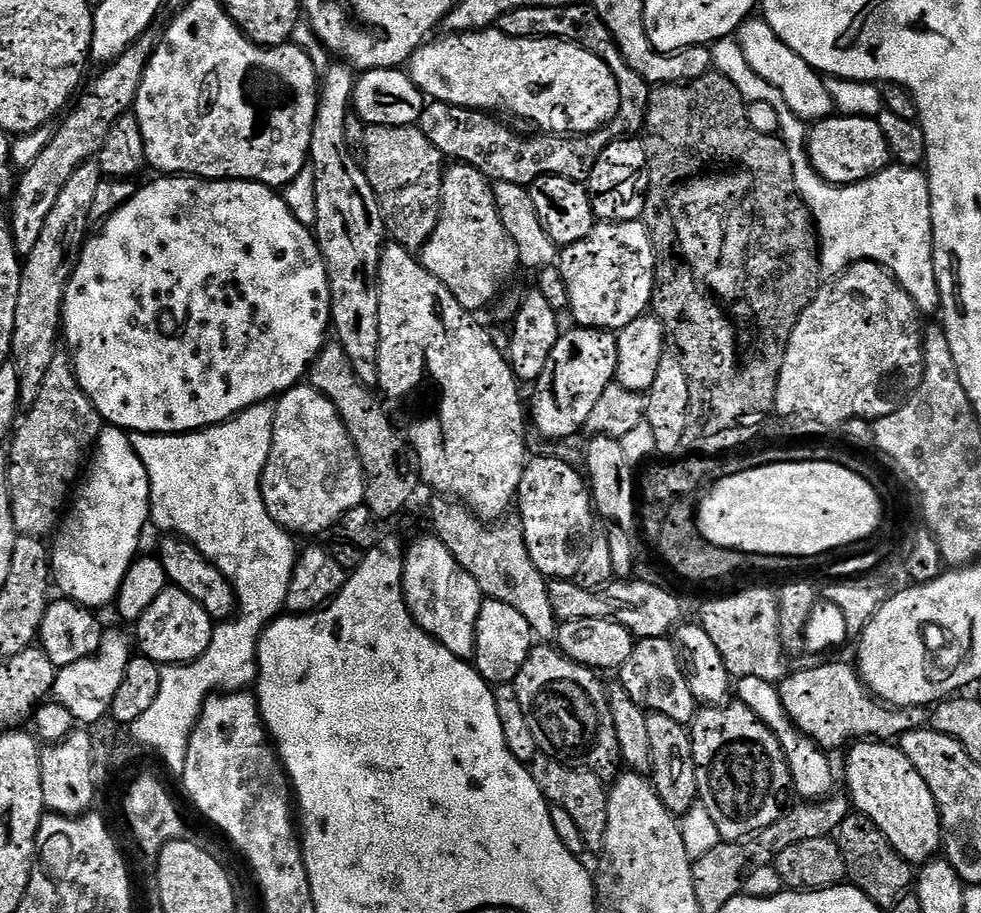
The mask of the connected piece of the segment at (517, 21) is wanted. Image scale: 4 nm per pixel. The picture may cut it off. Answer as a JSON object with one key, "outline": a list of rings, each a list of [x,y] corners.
{"outline":[[[577,6],[575,8],[519,8],[500,19],[499,31],[514,38],[555,38],[558,40],[571,40],[580,44],[586,50],[590,50],[614,74],[618,82],[618,94],[620,95],[620,109],[618,114],[609,122],[606,132],[612,138],[636,138],[643,133],[644,123],[648,117],[648,107],[652,97],[652,88],[622,58],[610,30],[598,18],[598,14],[590,6]]]}

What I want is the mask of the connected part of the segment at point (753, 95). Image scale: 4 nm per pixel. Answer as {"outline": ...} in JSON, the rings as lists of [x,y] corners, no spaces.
{"outline":[[[735,35],[725,36],[724,39],[716,41],[711,45],[712,66],[715,71],[720,72],[743,94],[748,104],[754,102],[767,102],[778,110],[778,122],[780,123],[779,135],[784,141],[786,150],[790,150],[790,162],[794,162],[794,182],[798,186],[798,194],[804,200],[816,222],[816,230],[820,233],[820,270],[825,277],[835,278],[841,272],[849,268],[851,264],[859,260],[873,260],[875,264],[881,264],[895,276],[899,284],[906,290],[906,294],[912,296],[917,308],[925,317],[932,316],[941,311],[940,287],[934,274],[934,258],[932,257],[932,199],[930,198],[930,186],[927,175],[920,168],[903,169],[904,176],[888,176],[881,174],[871,176],[869,180],[862,180],[859,184],[828,184],[812,169],[812,163],[808,157],[808,133],[809,125],[800,120],[786,106],[782,94],[766,82],[766,78],[758,78],[754,70],[746,62],[742,54],[742,46]]]}

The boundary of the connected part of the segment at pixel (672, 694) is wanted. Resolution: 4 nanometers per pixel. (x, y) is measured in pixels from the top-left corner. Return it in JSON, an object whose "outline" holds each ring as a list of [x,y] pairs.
{"outline":[[[668,636],[637,640],[630,658],[618,670],[618,683],[630,698],[649,714],[674,718],[674,722],[688,726],[696,718],[698,705],[684,677],[680,653]]]}

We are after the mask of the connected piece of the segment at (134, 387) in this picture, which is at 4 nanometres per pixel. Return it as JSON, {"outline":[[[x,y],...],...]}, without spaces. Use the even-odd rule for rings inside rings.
{"outline":[[[165,175],[156,178],[153,184],[141,187],[135,192],[116,213],[103,221],[100,233],[89,235],[84,249],[80,252],[80,261],[76,263],[76,269],[72,271],[72,280],[68,283],[68,289],[64,295],[64,319],[62,321],[62,336],[65,341],[76,344],[76,356],[74,355],[74,367],[76,376],[84,393],[92,400],[92,404],[98,410],[101,421],[107,422],[111,427],[123,428],[125,432],[150,432],[153,434],[183,434],[186,432],[199,432],[205,428],[211,428],[213,424],[222,424],[225,420],[245,412],[250,406],[275,401],[290,389],[295,388],[307,377],[308,369],[316,363],[316,358],[324,349],[324,345],[330,336],[332,322],[332,286],[328,281],[328,266],[324,262],[324,255],[320,252],[320,245],[311,227],[298,222],[291,213],[291,208],[284,201],[279,191],[273,190],[266,184],[255,184],[252,180],[197,180],[194,176]]]}

